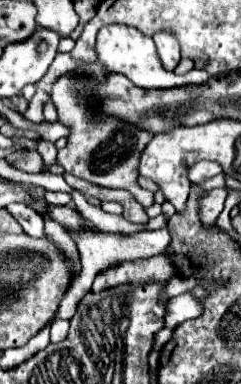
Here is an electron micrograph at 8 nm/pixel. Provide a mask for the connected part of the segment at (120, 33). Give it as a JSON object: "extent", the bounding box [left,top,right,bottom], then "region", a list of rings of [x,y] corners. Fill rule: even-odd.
{"extent":[97,24,211,88],"region":[[[115,24],[101,28],[97,34],[97,54],[99,54],[99,62],[105,64],[111,72],[119,72],[127,76],[135,86],[141,88],[177,88],[187,84],[205,84],[211,78],[207,70],[197,70],[197,68],[187,72],[187,76],[177,76],[175,72],[165,70],[165,66],[161,66],[155,42],[131,26]]]}

